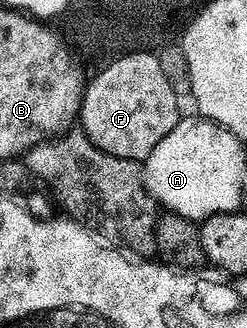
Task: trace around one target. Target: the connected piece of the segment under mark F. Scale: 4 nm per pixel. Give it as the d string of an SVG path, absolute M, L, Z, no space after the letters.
M139 49L115 59L82 92L81 129L110 155L144 161L175 125L181 110L175 87L158 54Z

